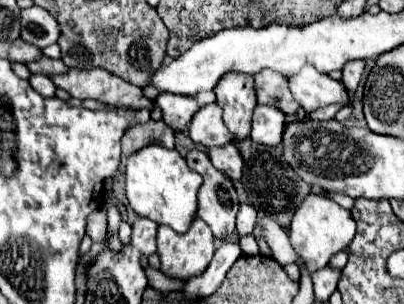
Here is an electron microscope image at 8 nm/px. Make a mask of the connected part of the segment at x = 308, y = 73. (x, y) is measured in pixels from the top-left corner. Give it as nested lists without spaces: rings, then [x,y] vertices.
[[[305,65],[301,73],[289,77],[289,89],[305,111],[313,111],[331,103],[349,103],[349,93],[345,85],[341,81],[331,79],[329,75],[317,73],[311,65]]]

